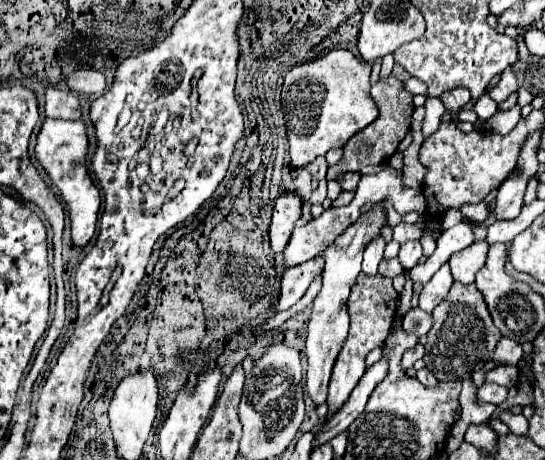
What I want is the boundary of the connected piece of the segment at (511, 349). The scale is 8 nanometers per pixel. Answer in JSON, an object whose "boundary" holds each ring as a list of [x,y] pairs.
{"boundary":[[[502,338],[494,350],[494,360],[506,366],[516,366],[522,358],[522,346],[510,338]]]}

